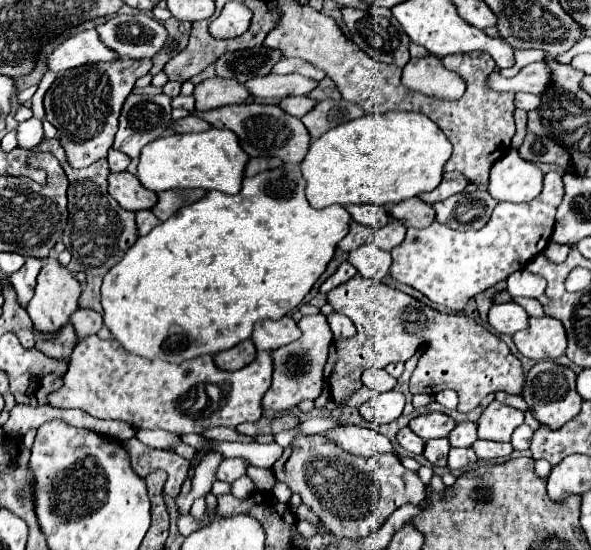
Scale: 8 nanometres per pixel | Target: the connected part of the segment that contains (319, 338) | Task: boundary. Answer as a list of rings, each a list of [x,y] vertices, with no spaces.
[[[323,313],[303,317],[299,323],[301,339],[283,345],[273,351],[273,383],[263,397],[263,407],[267,413],[283,411],[293,405],[299,405],[303,399],[317,399],[323,391],[323,367],[327,363],[327,353],[333,343],[333,333],[329,331],[327,317]]]

